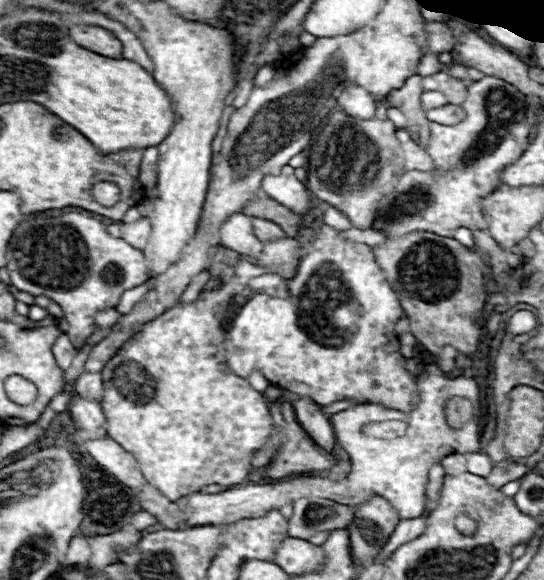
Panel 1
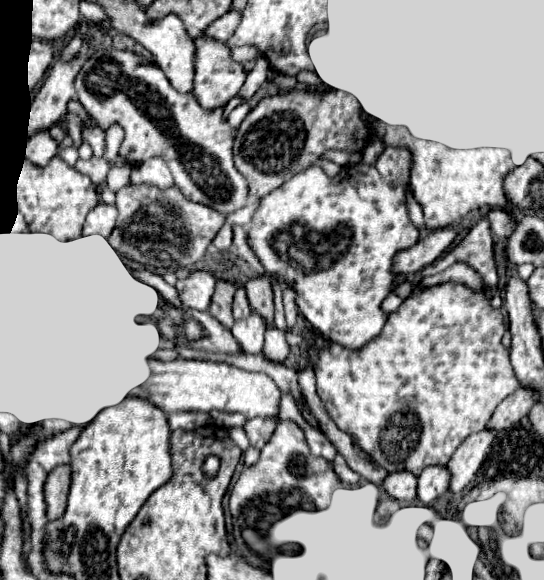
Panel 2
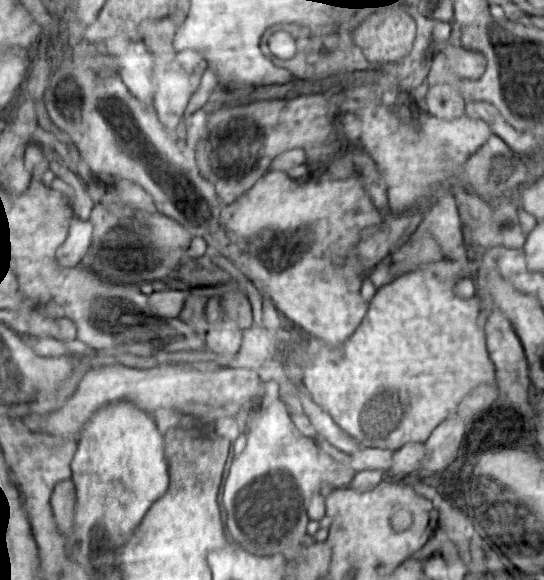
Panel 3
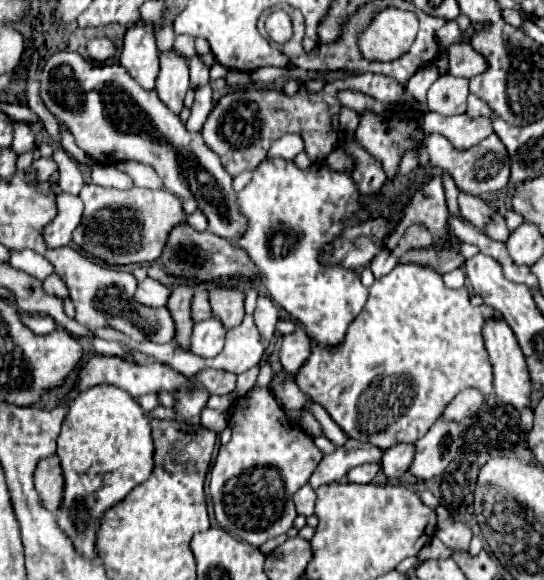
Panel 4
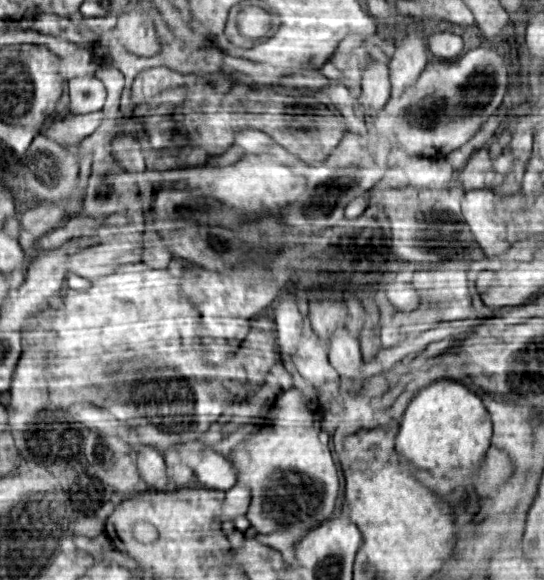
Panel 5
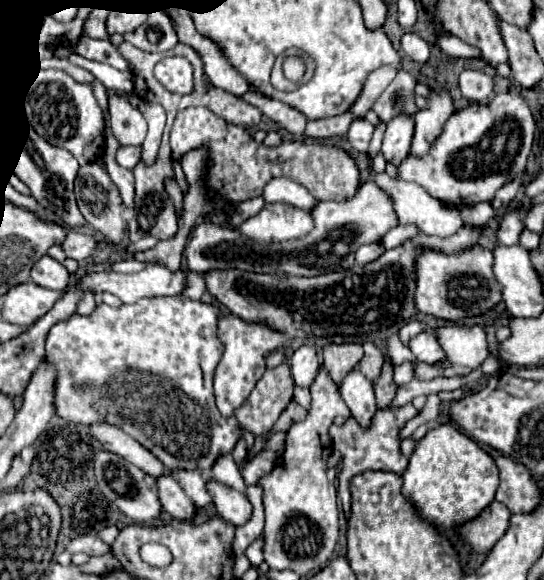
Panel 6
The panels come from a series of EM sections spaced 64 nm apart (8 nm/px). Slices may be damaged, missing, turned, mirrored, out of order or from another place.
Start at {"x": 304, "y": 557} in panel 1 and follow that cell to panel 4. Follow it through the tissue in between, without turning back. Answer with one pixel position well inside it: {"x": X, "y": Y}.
{"x": 526, "y": 245}

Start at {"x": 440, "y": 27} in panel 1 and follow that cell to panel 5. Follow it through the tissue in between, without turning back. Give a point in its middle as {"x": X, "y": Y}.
{"x": 536, "y": 174}

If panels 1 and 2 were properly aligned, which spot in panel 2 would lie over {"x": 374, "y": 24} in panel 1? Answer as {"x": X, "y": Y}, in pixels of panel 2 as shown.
{"x": 26, "y": 206}

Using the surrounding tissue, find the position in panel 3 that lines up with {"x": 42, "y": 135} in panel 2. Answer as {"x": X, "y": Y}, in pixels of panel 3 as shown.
{"x": 17, "y": 157}

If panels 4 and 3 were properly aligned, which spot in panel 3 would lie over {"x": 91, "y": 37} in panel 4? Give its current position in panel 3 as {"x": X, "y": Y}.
{"x": 94, "y": 53}

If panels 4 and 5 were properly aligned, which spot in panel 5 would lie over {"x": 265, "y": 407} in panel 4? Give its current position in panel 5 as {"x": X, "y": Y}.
{"x": 285, "y": 411}

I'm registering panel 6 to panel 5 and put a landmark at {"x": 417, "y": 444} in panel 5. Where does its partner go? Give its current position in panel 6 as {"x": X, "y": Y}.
{"x": 422, "y": 491}

